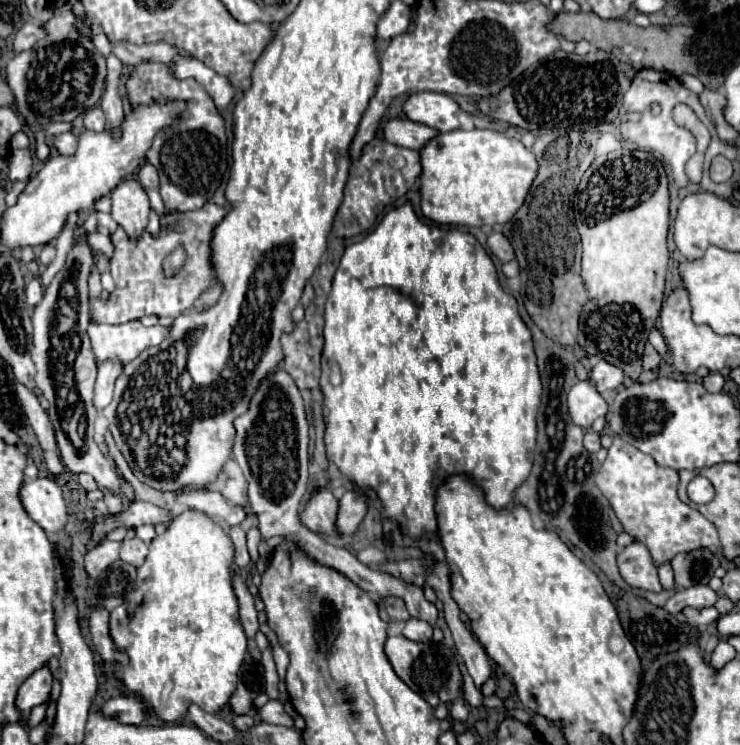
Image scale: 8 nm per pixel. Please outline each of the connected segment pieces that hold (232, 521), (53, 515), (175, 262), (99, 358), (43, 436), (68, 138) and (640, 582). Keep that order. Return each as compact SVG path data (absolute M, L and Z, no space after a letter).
M198 489L198 491L188 491L188 493L180 493L178 495L178 503L190 507L190 509L196 509L196 511L202 511L206 513L208 517L214 517L214 519L222 519L226 521L228 525L238 525L246 519L246 511L228 501L226 497L222 497L218 491L210 491L210 489Z
M26 479L20 487L20 501L30 515L46 533L60 531L66 525L66 503L60 487L48 479Z
M176 249L170 257L166 257L166 261L164 261L164 269L166 269L166 275L172 275L172 273L176 273L180 267L182 267L182 263L186 261L186 255L184 255L184 251L182 249Z
M130 321L128 325L90 323L88 335L96 363L114 361L126 365L128 361L134 361L146 347L160 345L166 339L168 331L160 325L144 327L140 321Z
M16 381L16 393L18 393L18 399L24 407L24 413L30 421L30 425L34 427L36 435L38 435L38 441L44 449L44 455L46 455L46 465L52 473L62 473L64 471L64 465L56 453L56 439L54 439L54 429L52 429L52 423L46 415L46 411L42 409L36 393L32 389L28 389L26 385L20 385L20 381Z
M60 133L54 139L54 147L60 151L60 155L76 153L76 145L78 145L78 139L74 133Z
M638 541L624 547L618 553L618 569L620 569L622 579L630 587L638 587L644 591L654 591L654 593L662 591L662 585L658 581L658 573L654 569L654 565L652 565L650 553Z

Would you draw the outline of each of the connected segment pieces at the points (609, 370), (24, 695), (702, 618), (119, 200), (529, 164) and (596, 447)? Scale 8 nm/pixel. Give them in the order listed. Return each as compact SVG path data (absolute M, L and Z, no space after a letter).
M600 361L590 373L590 383L602 395L608 391L616 391L622 385L622 381L624 381L624 373L606 361Z
M48 665L40 667L36 673L32 673L18 689L16 705L20 711L28 713L32 707L48 701L50 689L52 689L52 671Z
M686 607L682 611L686 615L686 621L693 625L694 627L704 628L710 623L714 623L720 615L714 607L706 607L706 609L692 609L692 607Z
M126 179L112 191L112 217L124 227L128 237L136 239L148 223L150 201L144 185L138 179Z
M490 129L438 133L422 147L420 163L422 215L440 225L480 227L510 221L524 203L538 171L538 163L530 149L518 139Z
M588 431L588 433L584 435L584 447L586 447L590 453L598 453L598 451L600 451L600 433Z

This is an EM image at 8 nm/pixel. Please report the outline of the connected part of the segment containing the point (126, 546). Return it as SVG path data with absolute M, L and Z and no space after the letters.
M124 539L122 541L122 549L120 549L120 559L128 561L130 565L134 565L136 569L144 563L148 555L148 545L140 539Z

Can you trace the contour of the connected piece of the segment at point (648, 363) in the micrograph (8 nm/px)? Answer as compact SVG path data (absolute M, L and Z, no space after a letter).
M646 343L642 365L644 365L644 369L656 369L660 365L660 355L658 355L658 351L650 343Z

